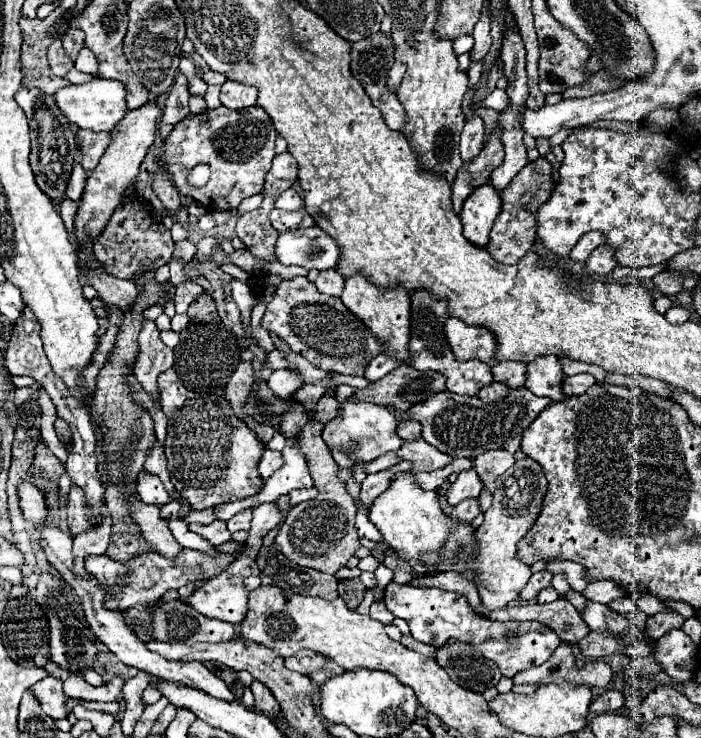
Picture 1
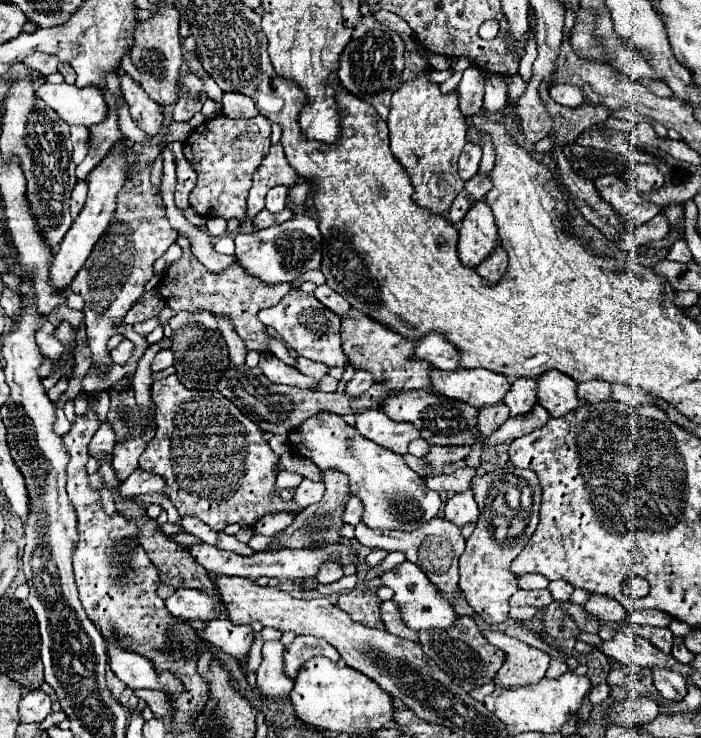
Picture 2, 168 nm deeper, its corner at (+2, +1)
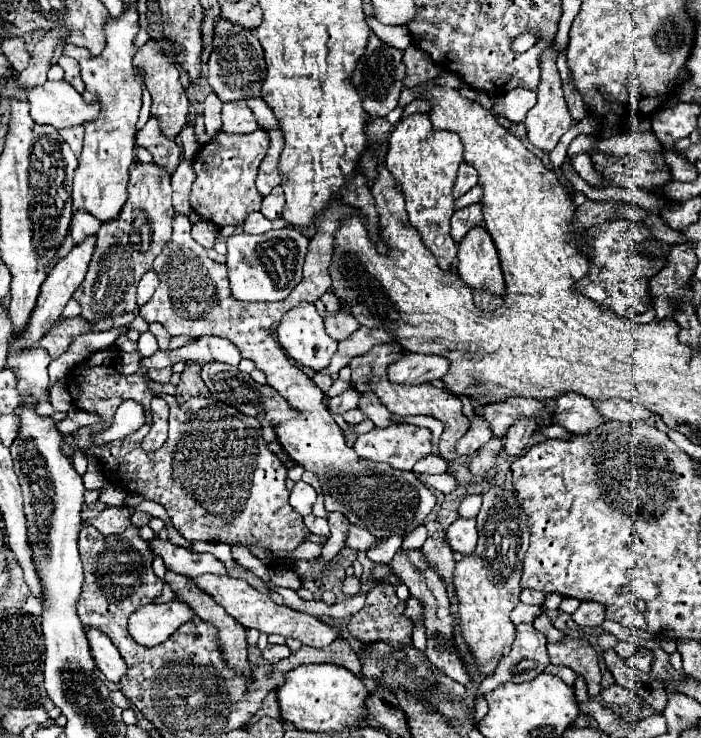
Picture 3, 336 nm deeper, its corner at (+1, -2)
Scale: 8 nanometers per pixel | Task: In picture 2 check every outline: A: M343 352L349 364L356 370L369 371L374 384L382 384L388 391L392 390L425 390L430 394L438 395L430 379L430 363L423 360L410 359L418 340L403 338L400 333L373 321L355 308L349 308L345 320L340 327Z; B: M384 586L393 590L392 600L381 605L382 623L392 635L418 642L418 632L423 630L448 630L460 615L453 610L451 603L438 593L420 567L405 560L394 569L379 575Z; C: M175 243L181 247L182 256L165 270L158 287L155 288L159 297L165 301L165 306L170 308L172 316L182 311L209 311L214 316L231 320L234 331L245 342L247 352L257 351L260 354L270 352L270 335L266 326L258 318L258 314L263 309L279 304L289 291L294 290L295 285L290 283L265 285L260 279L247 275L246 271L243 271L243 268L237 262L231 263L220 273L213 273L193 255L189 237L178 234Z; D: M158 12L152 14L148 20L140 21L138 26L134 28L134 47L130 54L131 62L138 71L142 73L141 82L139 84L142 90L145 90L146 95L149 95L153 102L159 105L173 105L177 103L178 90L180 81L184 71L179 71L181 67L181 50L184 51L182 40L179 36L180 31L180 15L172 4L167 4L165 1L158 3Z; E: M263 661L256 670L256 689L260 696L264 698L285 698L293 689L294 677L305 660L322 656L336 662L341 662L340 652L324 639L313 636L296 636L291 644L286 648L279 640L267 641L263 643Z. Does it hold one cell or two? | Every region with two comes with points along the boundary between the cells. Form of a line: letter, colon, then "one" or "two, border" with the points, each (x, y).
A: one
B: two, border (391, 600), (399, 608), (404, 623), (418, 631)
C: one
D: one
E: two, border (285, 648), (282, 654), (283, 671), (293, 679)

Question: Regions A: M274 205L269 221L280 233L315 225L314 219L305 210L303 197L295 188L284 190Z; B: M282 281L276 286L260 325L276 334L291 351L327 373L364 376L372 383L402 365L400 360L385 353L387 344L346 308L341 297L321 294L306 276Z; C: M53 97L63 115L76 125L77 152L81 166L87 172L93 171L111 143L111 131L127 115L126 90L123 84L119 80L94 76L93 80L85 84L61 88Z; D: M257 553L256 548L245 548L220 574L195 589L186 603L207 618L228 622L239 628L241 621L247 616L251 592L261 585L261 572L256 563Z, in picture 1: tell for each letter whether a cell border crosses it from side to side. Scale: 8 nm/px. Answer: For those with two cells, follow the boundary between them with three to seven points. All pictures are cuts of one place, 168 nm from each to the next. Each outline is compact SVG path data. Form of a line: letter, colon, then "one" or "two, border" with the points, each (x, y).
A: two, border (304, 207), (293, 211), (275, 209)
B: two, border (384, 352), (377, 354), (367, 364), (364, 368), (364, 375)
C: two, border (77, 129), (86, 128), (92, 131), (106, 131), (109, 133)
D: one

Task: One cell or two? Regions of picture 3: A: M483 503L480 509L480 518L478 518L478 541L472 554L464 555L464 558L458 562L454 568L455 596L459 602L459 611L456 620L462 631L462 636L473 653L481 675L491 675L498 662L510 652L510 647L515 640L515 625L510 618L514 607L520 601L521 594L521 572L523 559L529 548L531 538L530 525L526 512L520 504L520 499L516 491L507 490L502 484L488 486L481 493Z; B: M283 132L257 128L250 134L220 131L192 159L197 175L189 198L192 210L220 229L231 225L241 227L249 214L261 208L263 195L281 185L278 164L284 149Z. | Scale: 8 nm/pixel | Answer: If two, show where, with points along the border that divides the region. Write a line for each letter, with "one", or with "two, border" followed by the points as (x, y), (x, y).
A: one
B: two, border (267, 130), (267, 150), (258, 166), (254, 181), (255, 187), (262, 195)

